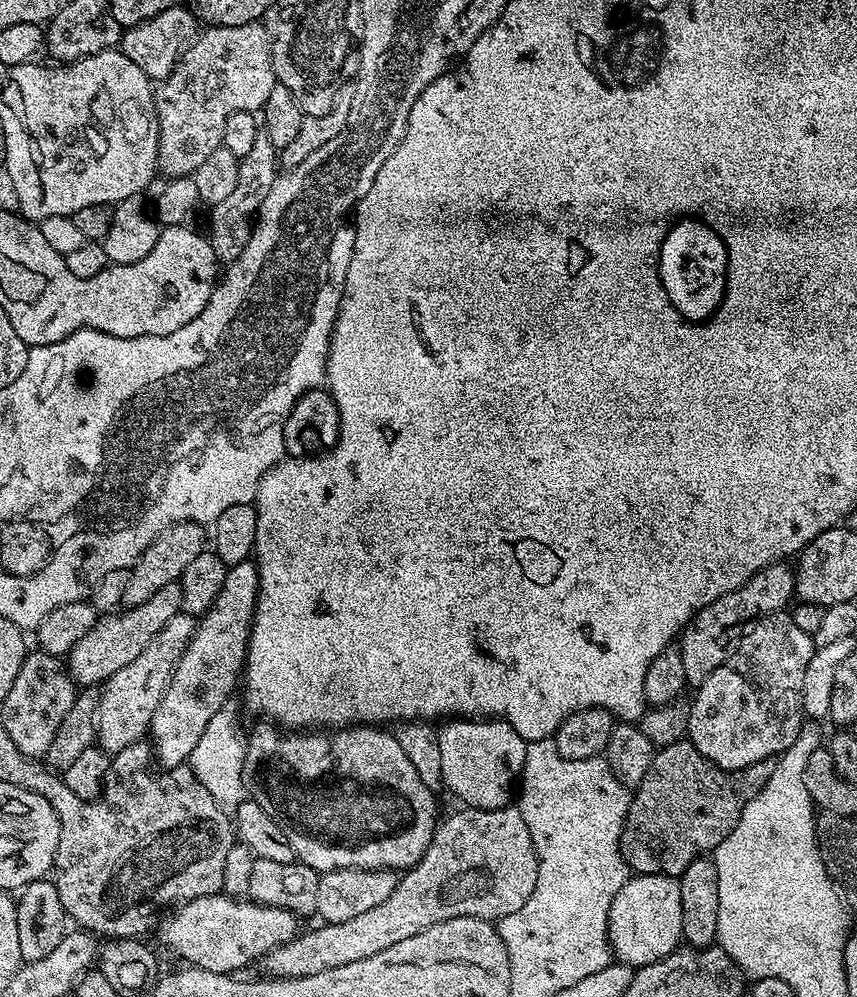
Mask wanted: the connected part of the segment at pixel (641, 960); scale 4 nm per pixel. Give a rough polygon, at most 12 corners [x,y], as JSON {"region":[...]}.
{"region":[[633,875],[614,894],[608,946],[633,969],[682,940],[675,876]]}

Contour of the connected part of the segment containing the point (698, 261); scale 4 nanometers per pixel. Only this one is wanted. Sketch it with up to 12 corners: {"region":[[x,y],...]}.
{"region":[[681,218],[660,247],[666,298],[686,320],[720,320],[732,248]]}

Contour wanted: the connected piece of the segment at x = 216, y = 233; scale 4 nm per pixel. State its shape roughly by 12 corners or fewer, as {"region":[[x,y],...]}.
{"region":[[266,135],[240,160],[238,183],[211,205],[217,261],[246,250],[278,150]]}

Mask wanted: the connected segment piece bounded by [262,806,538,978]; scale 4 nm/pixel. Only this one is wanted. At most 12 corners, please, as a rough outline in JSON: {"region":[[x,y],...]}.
{"region":[[461,807],[394,894],[262,958],[269,977],[359,962],[450,918],[522,910],[519,807]]}

